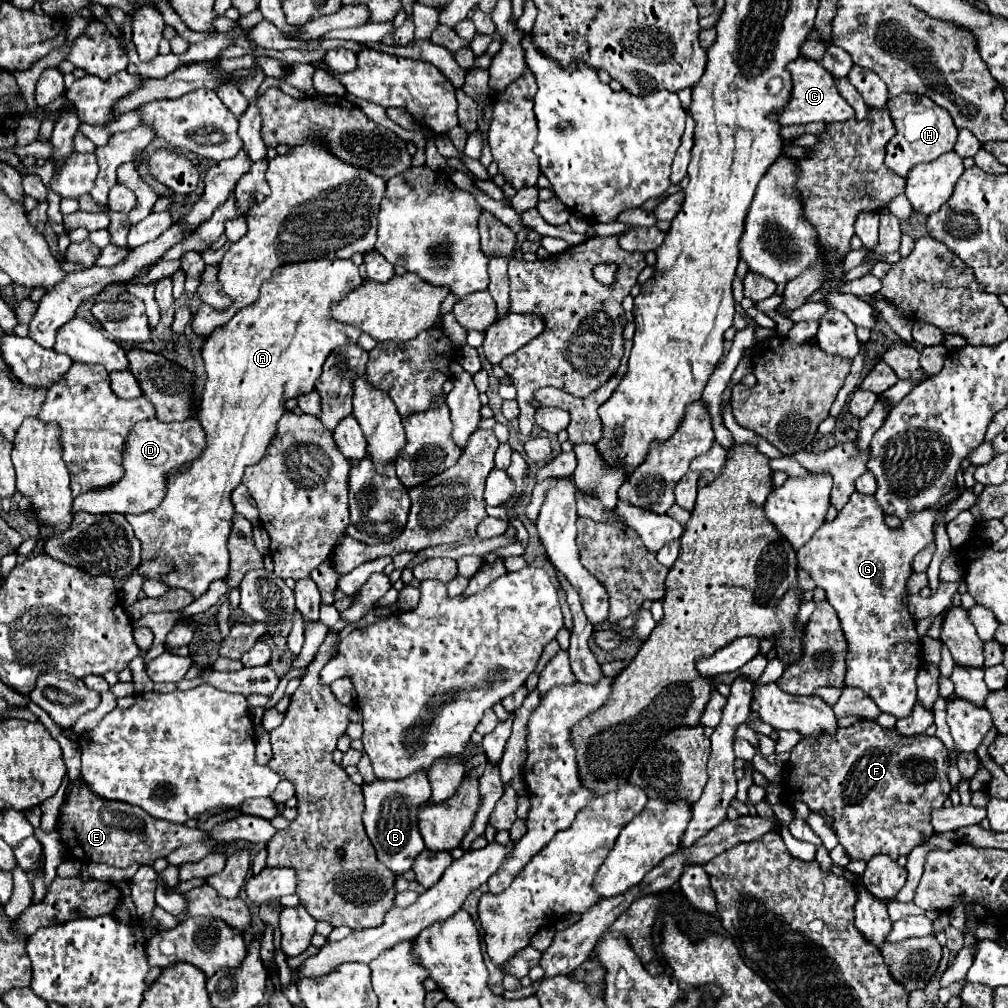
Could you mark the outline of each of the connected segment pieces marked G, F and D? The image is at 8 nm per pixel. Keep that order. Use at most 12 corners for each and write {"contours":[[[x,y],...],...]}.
{"contours":[[[954,485],[890,529],[852,493],[798,549],[848,643],[846,687],[894,717],[922,663],[906,577]],[[862,719],[804,737],[786,805],[846,855],[908,855],[952,787],[938,737]],[[196,419],[136,423],[124,479],[73,500],[78,511],[152,511],[164,475],[196,459]]]}

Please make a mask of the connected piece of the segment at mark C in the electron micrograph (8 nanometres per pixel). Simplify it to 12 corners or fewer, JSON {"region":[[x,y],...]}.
{"region":[[819,62],[788,63],[790,101],[780,125],[854,117]]}

